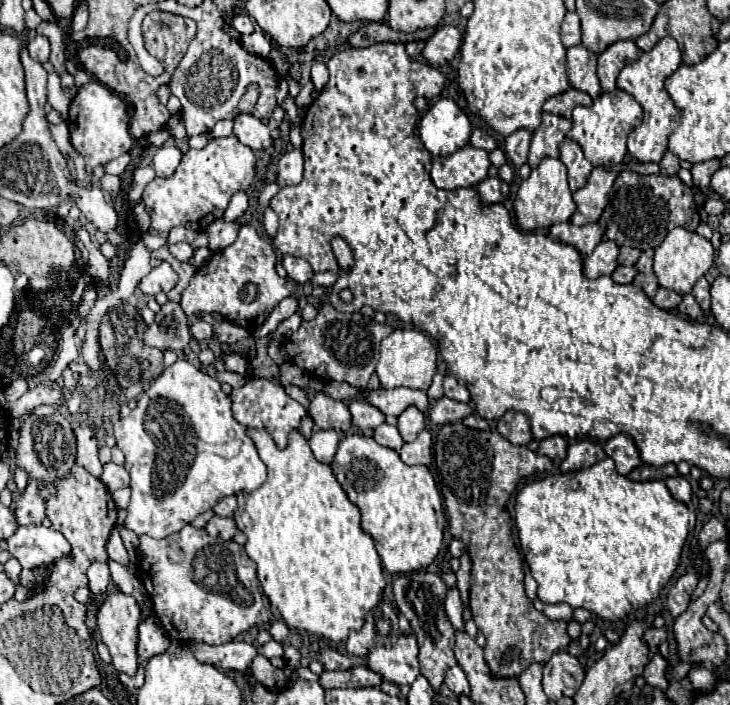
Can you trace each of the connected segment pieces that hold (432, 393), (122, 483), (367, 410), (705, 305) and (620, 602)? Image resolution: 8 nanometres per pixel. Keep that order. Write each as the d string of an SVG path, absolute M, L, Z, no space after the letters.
M436 373L432 379L432 383L428 390L429 398L433 400L437 400L438 398L443 396L443 380L444 376Z
M114 462L104 464L104 474L102 474L100 480L106 484L106 488L108 488L110 492L130 486L130 476L128 476L128 472L124 470L124 466L116 466Z
M356 398L350 402L350 412L352 412L352 424L358 426L360 430L378 428L380 424L384 424L384 414L362 398Z
M700 278L700 280L694 284L692 296L694 296L696 302L702 306L702 310L710 312L710 284L706 282L706 278Z
M604 458L600 462L596 462L590 468L578 470L578 472L568 472L554 474L554 476L546 476L540 480L532 480L526 486L522 486L516 494L516 502L514 502L514 522L516 522L516 530L518 530L518 540L520 540L520 552L524 556L524 560L530 566L530 572L534 576L534 580L538 582L538 598L542 602L548 604L558 604L558 602L566 602L572 608L586 608L590 612L594 612L596 616L604 618L604 620L618 620L624 618L626 614L644 608L646 604L650 604L654 598L658 598L660 590L664 588L664 584L670 580L670 576L674 574L678 562L680 562L680 554L682 548L686 544L686 538L695 530L696 515L682 502L674 500L664 484L664 480L650 480L641 482L634 482L628 480L626 476L620 476L614 470L614 460L612 458Z

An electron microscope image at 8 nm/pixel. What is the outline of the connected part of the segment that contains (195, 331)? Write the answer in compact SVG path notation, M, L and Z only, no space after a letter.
M194 320L192 326L190 326L190 332L192 336L198 340L198 342L208 342L212 338L212 324L204 322L204 320Z

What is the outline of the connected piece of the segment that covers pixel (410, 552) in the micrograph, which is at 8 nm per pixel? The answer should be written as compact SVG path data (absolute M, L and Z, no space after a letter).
M350 434L340 440L336 456L332 460L332 470L340 486L346 490L348 498L360 508L362 512L362 528L368 532L374 542L376 550L382 560L382 568L390 574L406 574L432 564L436 554L440 552L447 519L442 503L442 496L436 488L434 476L426 466L408 466L400 460L396 450L384 448L376 444L374 438Z

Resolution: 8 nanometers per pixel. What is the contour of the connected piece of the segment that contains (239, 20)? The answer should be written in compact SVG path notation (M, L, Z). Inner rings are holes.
M236 14L230 24L232 24L232 28L236 28L240 34L251 34L254 31L253 23L250 22L250 18L246 16L246 14Z

